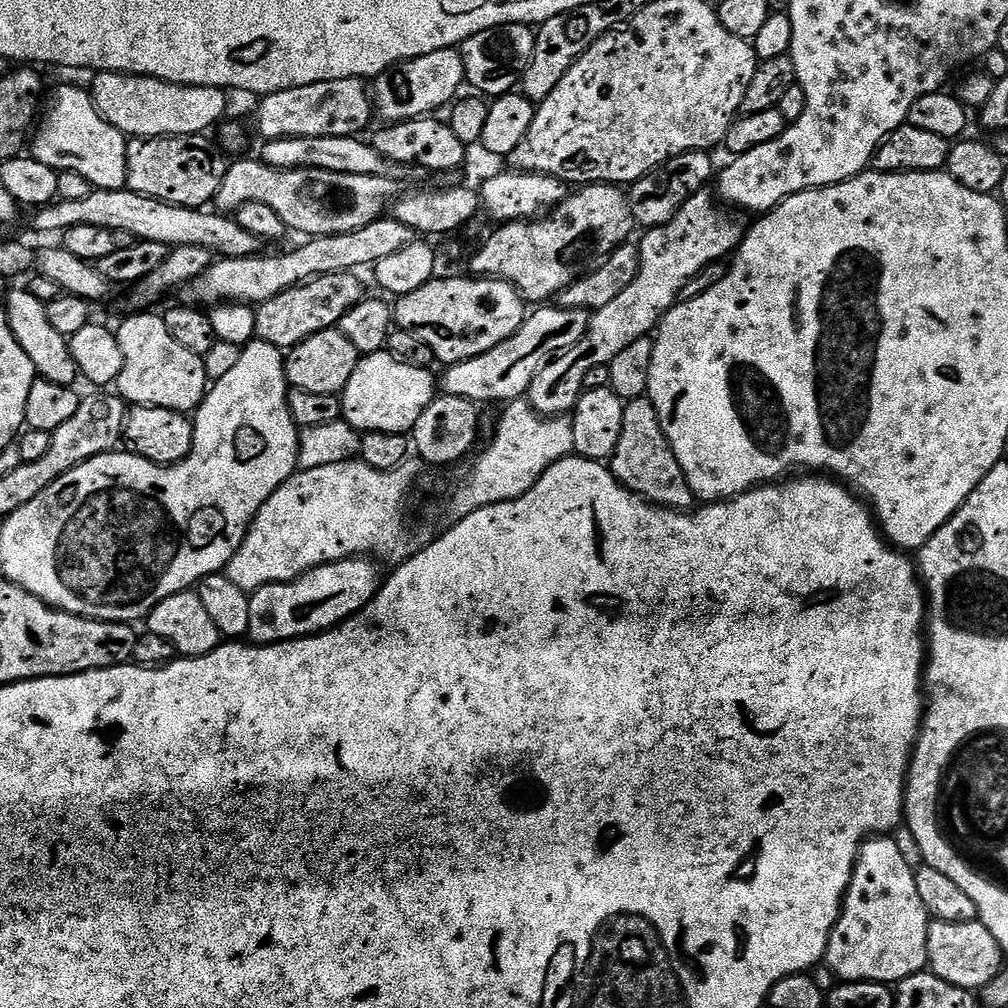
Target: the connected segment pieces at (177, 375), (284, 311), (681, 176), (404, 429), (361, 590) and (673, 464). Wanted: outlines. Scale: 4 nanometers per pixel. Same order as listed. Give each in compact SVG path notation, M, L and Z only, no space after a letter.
M148 310L128 316L115 329L118 346L122 346L122 374L115 387L121 400L129 405L145 404L185 414L195 413L210 387L203 356L190 354L186 346L174 342L166 330L163 315L151 316Z
M350 272L316 276L305 284L270 298L255 309L256 336L270 342L275 348L287 350L322 330L337 327L342 317L365 299L366 292L358 277Z
M704 150L675 156L661 168L655 168L648 176L631 185L627 198L633 221L639 227L641 224L641 229L644 230L670 223L674 214L678 214L678 210L682 210L682 206L686 206L686 202L694 198L694 194L705 191L711 180L713 183L714 168L712 172L712 160L708 156L711 155Z
M387 350L361 355L350 382L346 382L340 396L344 411L342 419L357 432L385 432L386 434L408 434L422 418L422 410L438 395L438 380L427 368L402 366Z
M368 558L336 560L333 564L323 564L317 568L312 568L296 580L262 586L257 592L251 593L248 598L250 602L250 626L246 637L247 643L257 646L281 644L287 640L300 640L304 636L317 636L320 632L329 632L331 628L339 628L344 621L357 616L380 591L382 576L380 577L380 572L375 566L377 567Z
M647 398L625 403L622 438L618 438L618 450L614 450L610 467L623 488L629 488L662 508L688 510L697 503L696 495L690 490L682 466L678 466L678 458L674 458L674 450L658 422L658 410L654 410Z

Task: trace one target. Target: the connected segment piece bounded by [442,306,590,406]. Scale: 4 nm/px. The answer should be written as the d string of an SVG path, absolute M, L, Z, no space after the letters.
M540 306L536 313L529 315L524 324L508 340L503 340L494 350L478 354L466 362L449 364L443 369L442 388L449 396L461 396L477 406L485 406L491 400L511 402L521 399L527 393L530 382L536 373L549 360L574 346L586 334L589 313L583 308L562 308L559 306Z

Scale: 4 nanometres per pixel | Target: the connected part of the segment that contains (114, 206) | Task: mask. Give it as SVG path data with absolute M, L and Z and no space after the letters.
M98 188L92 191L90 198L82 198L79 202L53 202L39 209L35 216L36 228L40 232L63 234L67 228L74 226L102 226L111 232L126 230L136 235L139 241L162 242L169 249L200 246L217 257L230 260L255 256L262 248L262 241L254 234L246 234L246 230L242 230L231 215L215 210L174 206L127 190Z

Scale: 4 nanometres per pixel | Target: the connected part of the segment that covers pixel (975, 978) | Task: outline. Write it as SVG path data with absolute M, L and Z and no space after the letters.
M977 919L957 924L932 920L928 925L928 968L954 986L969 990L984 988L1001 972L1000 959L1002 953L998 942L994 942L994 934Z

